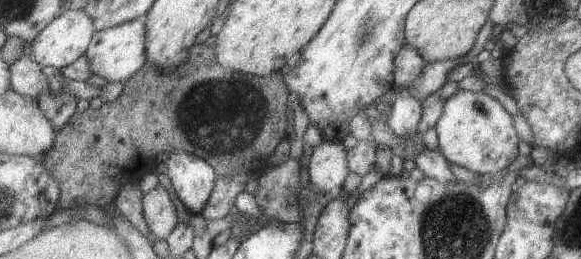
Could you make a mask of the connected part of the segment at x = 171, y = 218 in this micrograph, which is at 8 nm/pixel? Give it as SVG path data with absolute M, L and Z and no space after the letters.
M164 185L144 195L144 215L156 236L167 241L182 223L174 197Z

